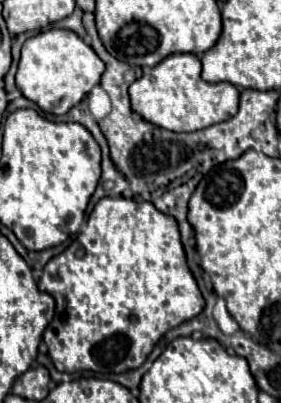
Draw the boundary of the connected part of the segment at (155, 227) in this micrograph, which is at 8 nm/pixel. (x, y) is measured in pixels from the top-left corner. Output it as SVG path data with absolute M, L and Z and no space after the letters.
M103 197L93 207L75 241L45 265L39 289L49 293L57 303L55 317L43 333L43 341L49 347L53 365L67 373L123 373L139 369L169 329L197 317L205 307L185 261L177 221L165 217L153 203L137 203L125 197Z

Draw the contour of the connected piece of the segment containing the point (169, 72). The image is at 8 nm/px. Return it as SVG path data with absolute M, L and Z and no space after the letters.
M191 53L165 57L149 75L133 81L129 99L135 113L145 121L169 131L199 131L209 125L227 121L237 113L239 93L229 83L207 83L201 79L201 61Z

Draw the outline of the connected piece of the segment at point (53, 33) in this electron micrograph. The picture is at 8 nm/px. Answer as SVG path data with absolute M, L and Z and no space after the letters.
M47 29L23 43L15 83L27 99L41 107L41 111L49 115L65 115L85 97L85 93L89 93L89 89L99 85L103 71L105 63L79 35L65 29Z

